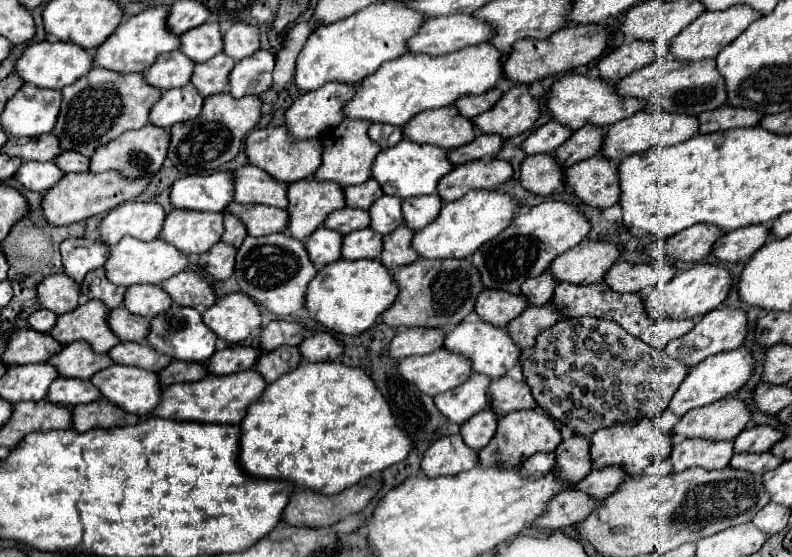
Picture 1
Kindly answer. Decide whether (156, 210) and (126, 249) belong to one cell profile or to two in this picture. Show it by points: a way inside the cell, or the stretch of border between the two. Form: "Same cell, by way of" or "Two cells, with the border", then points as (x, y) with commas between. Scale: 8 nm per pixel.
Two cells, with the border (110, 247), (117, 245), (120, 239), (126, 235), (147, 242), (158, 238)

